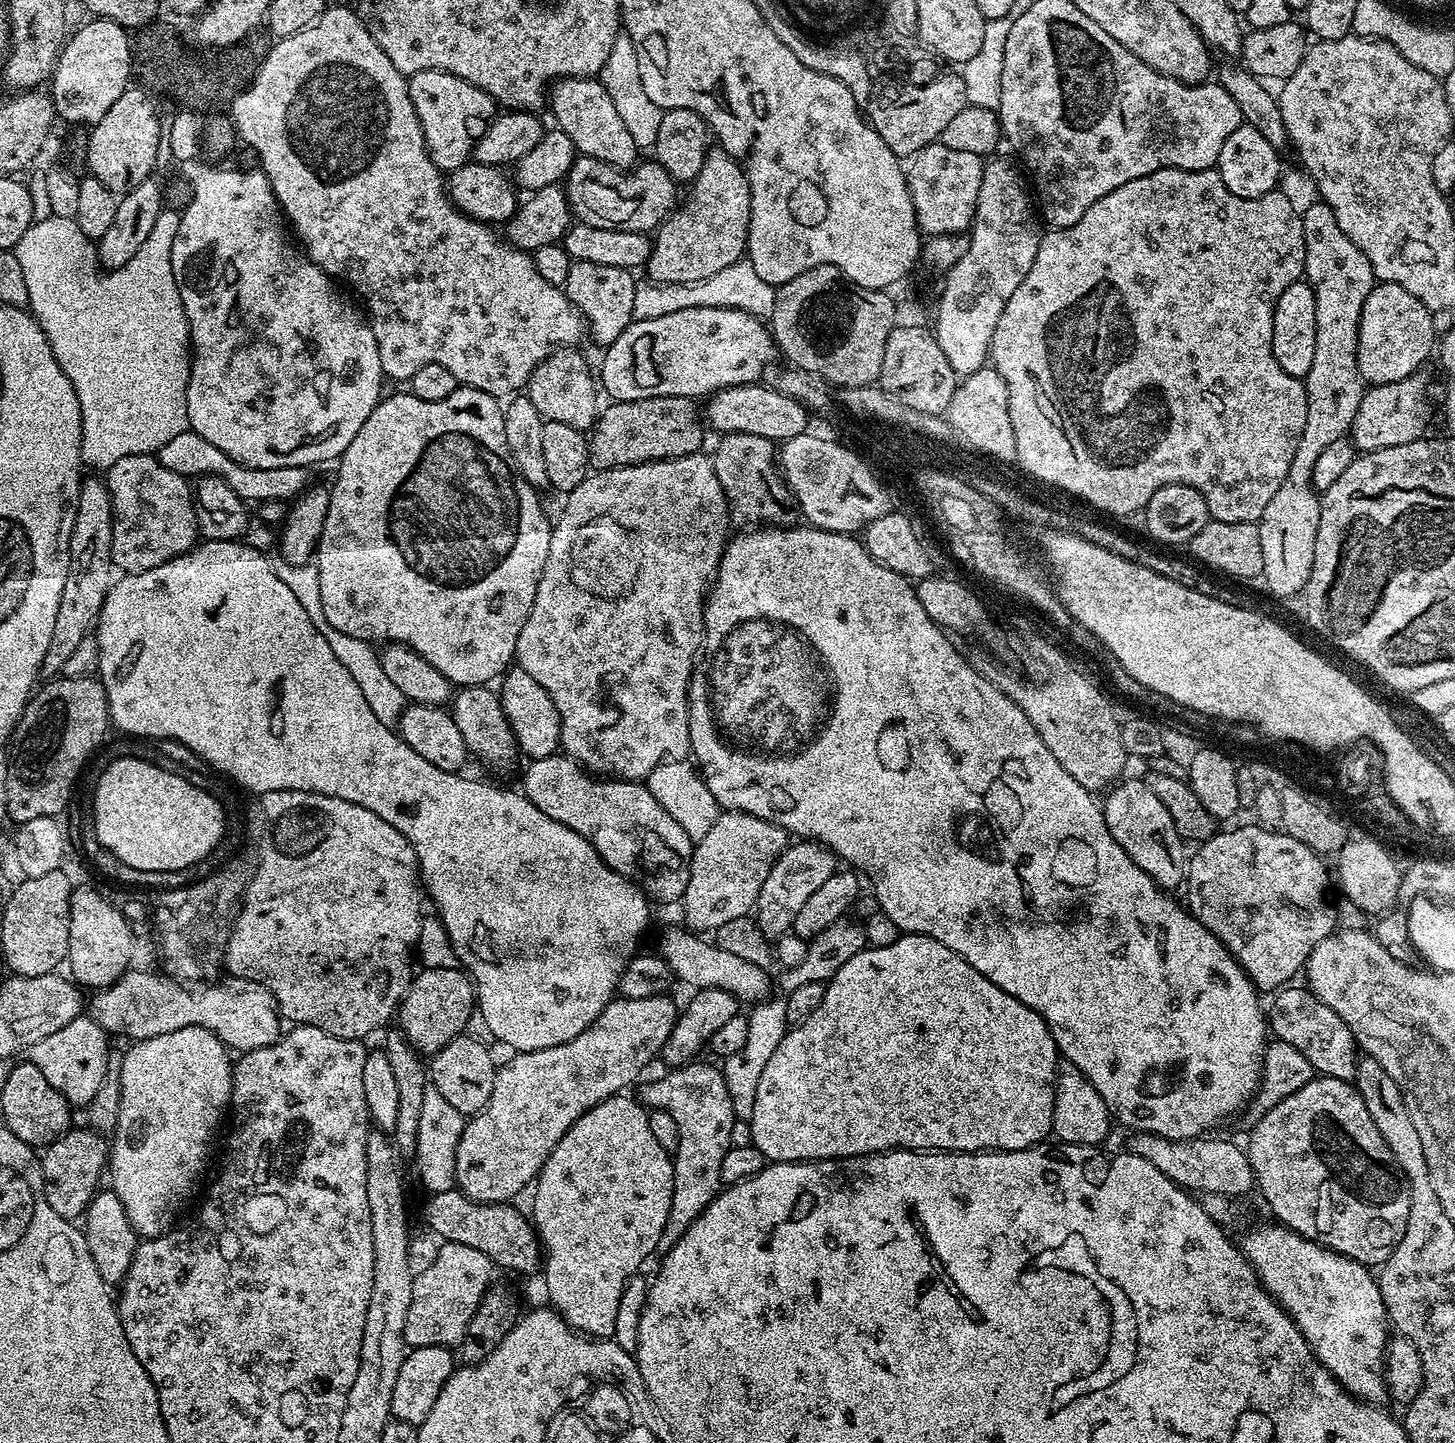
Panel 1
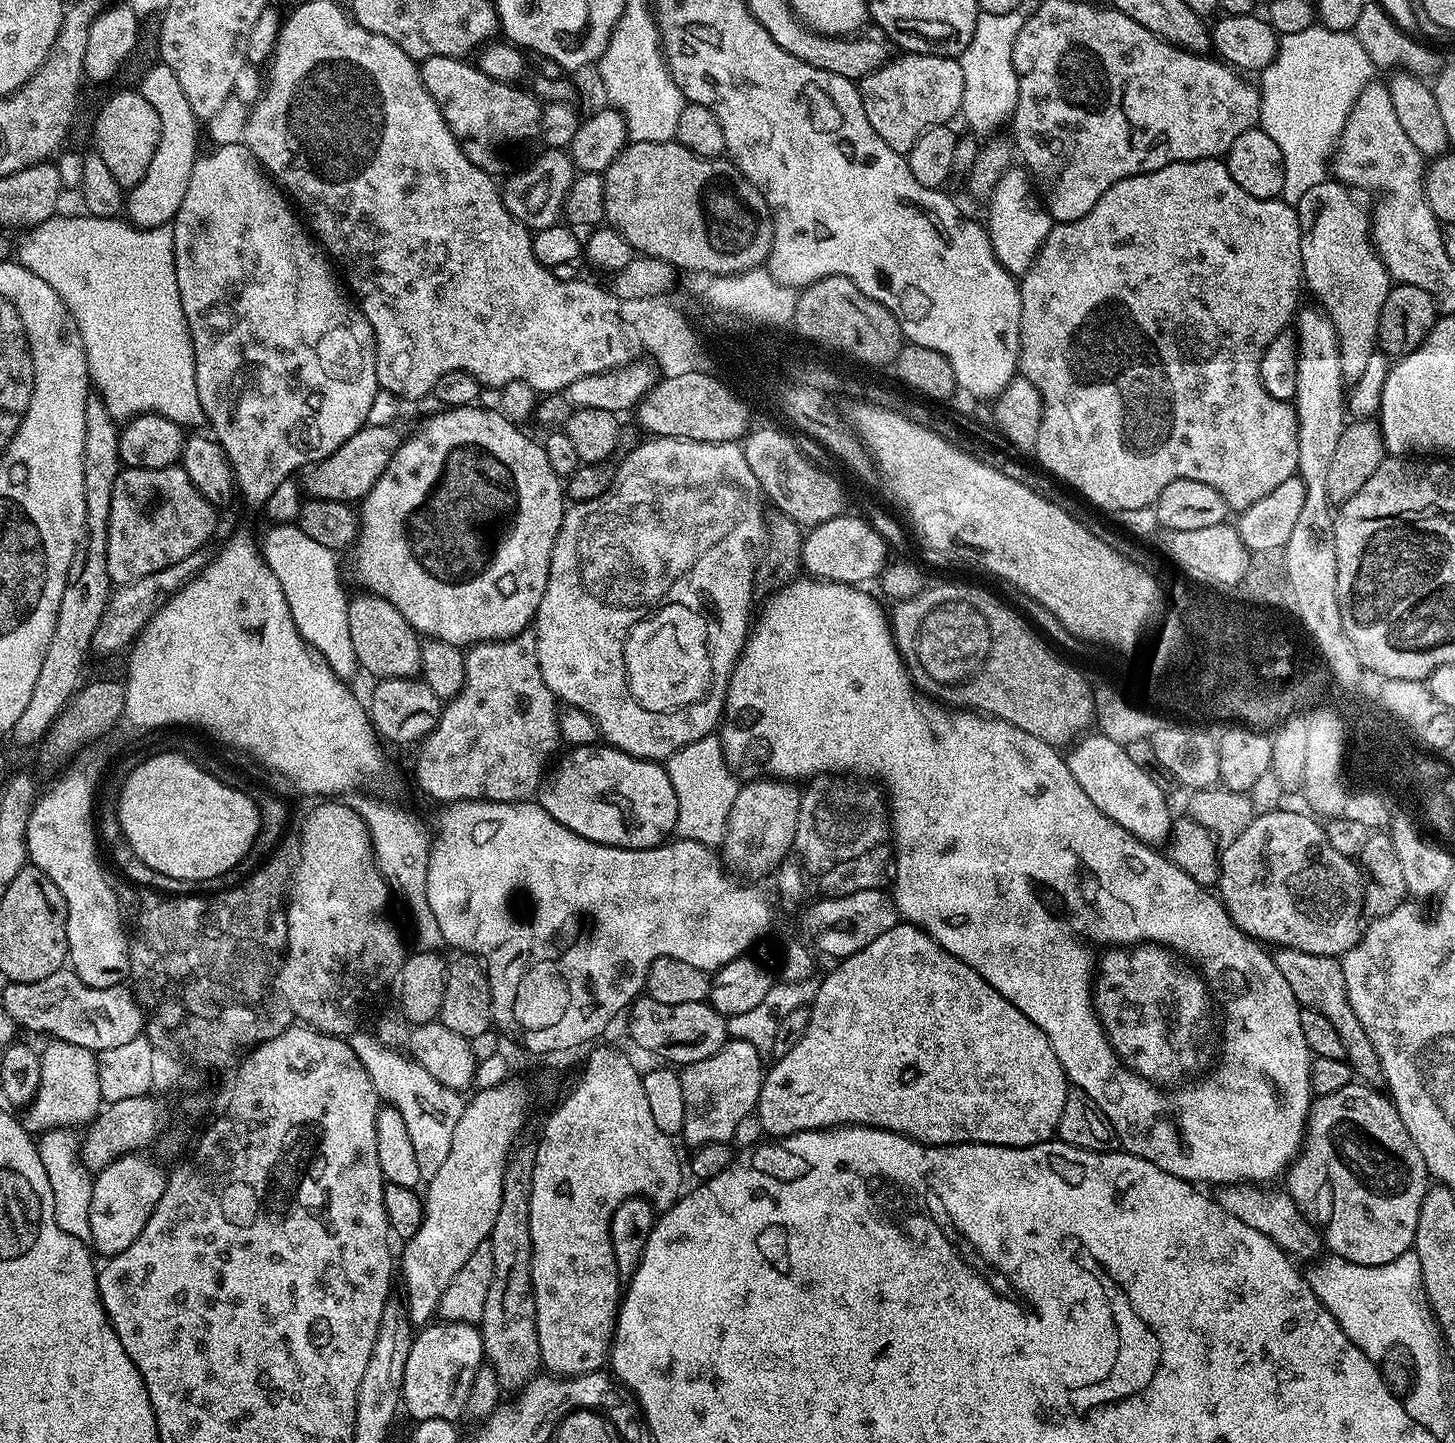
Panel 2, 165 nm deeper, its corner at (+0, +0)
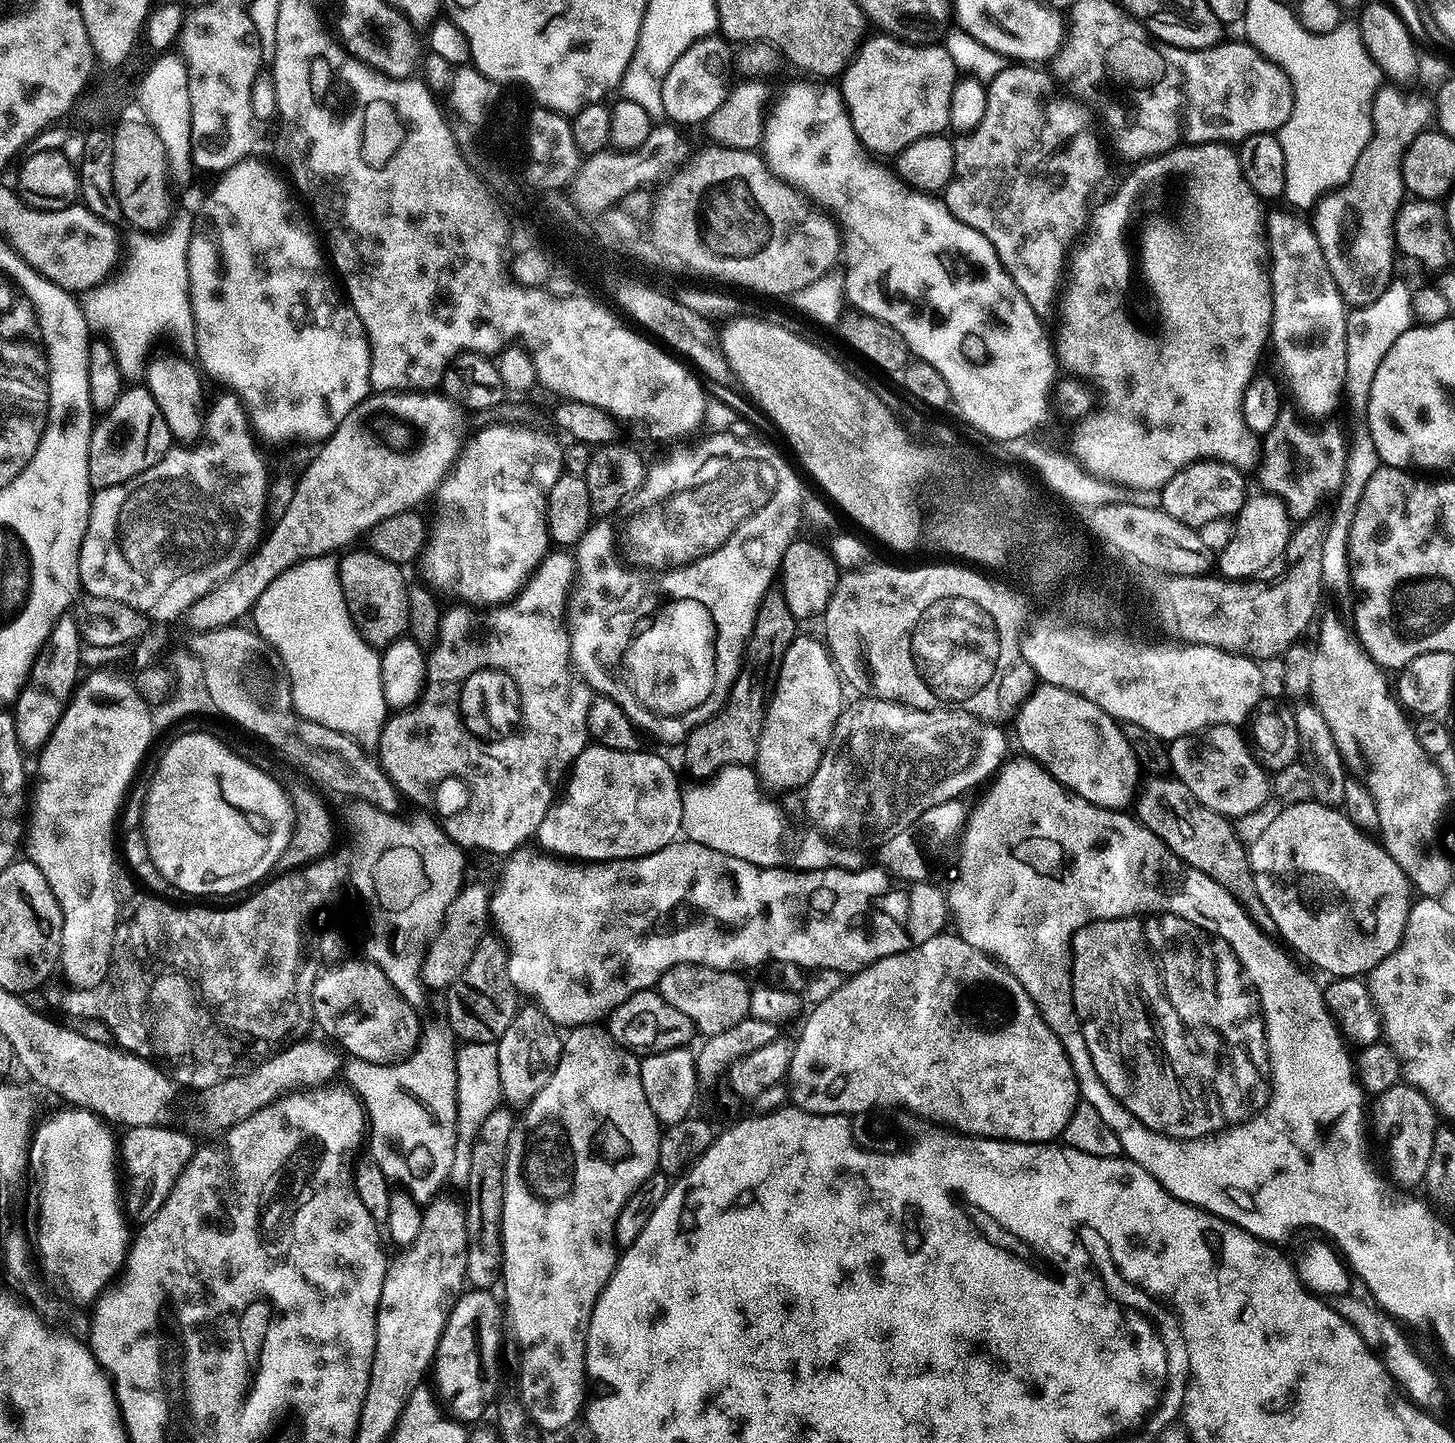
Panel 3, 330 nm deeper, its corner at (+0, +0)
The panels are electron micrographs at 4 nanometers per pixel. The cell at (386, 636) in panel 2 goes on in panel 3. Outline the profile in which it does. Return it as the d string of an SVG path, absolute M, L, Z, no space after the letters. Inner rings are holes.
M364 550L364 552L345 551L344 557L339 557L340 585L342 594L346 598L348 613L352 621L356 623L356 629L364 641L374 649L383 650L395 640L401 639L408 631L408 590L409 581L404 581L405 569L394 561L388 561L386 557L380 557L376 552Z

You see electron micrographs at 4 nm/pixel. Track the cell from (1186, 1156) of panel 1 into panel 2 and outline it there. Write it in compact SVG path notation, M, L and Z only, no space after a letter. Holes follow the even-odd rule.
M1225 1184L1215 1193L1214 1199L1226 1210L1226 1214L1234 1214L1238 1222L1246 1222L1246 1226L1254 1226L1266 1238L1274 1241L1282 1251L1293 1258L1319 1255L1323 1249L1323 1237L1317 1225L1311 1224L1300 1213L1298 1206L1292 1201L1287 1191L1276 1189L1276 1186L1261 1186L1258 1184Z

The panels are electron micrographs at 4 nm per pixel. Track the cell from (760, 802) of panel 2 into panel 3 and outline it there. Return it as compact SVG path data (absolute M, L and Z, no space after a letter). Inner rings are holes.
M804 634L797 635L793 640L780 659L780 677L776 680L776 689L771 689L768 706L764 710L758 754L755 755L752 769L761 789L770 794L782 794L807 785L821 761L845 703L844 692L840 689L842 677L832 653L817 640Z

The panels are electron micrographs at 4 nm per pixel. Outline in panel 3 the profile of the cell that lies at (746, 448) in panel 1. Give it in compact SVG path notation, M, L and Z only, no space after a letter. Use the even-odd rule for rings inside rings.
M769 590L762 598L756 611L756 621L752 627L742 657L742 667L736 675L732 689L724 704L715 716L692 729L688 739L683 741L684 756L692 764L709 764L709 769L716 770L725 764L751 765L758 754L759 732L762 730L764 710L768 706L769 689L764 689L768 680L768 668L775 669L788 647L798 635L798 621L790 614L783 591Z

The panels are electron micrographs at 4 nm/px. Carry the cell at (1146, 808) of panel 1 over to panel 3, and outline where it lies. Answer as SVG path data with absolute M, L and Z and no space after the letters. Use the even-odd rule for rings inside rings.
M1041 683L1033 687L1023 704L1016 710L1016 740L1025 748L1031 759L1037 760L1052 777L1069 792L1086 798L1103 808L1127 809L1133 803L1141 783L1142 765L1135 756L1130 742L1124 737L1123 727L1110 714L1106 714L1094 702L1070 690L1056 688L1052 684Z

